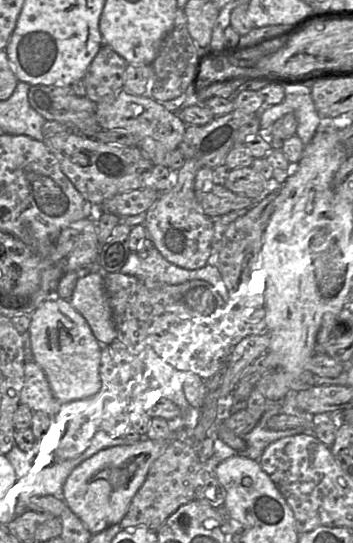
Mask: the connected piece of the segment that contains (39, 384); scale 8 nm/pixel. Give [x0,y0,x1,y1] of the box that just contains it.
[20,362,61,420]

